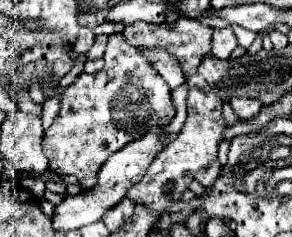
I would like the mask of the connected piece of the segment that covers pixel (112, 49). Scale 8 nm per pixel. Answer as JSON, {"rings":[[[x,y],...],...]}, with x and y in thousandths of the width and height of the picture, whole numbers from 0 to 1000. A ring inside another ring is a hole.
{"rings":[[[377,148],[363,190],[363,266],[322,308],[281,308],[205,418],[205,477],[151,561],[151,646],[171,671],[171,722],[253,738],[288,797],[329,781],[329,738],[370,654],[500,570],[534,519],[582,519],[603,485],[589,392],[534,291],[507,274],[486,224],[438,190],[418,148]]]}

